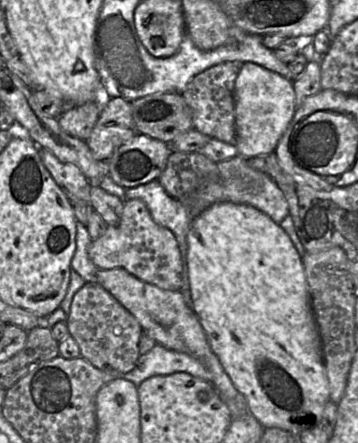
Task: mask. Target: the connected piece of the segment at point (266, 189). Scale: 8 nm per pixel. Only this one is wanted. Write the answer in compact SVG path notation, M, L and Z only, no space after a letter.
M236 156L228 160L217 162L217 166L221 182L205 182L198 190L181 201L189 215L189 228L190 223L194 218L196 218L204 209L217 202L244 203L252 205L260 211L266 213L274 222L278 224L282 222L286 216L288 216L289 206L283 192L267 174L252 169L244 157Z

